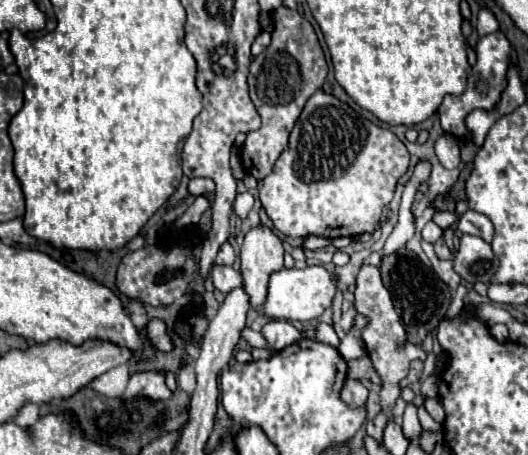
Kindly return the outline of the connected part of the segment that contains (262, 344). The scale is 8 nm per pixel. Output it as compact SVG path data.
M244 328L244 330L242 330L242 338L244 338L250 346L254 346L254 348L268 348L268 342L264 340L264 336L262 336L260 332L250 330L250 328Z

